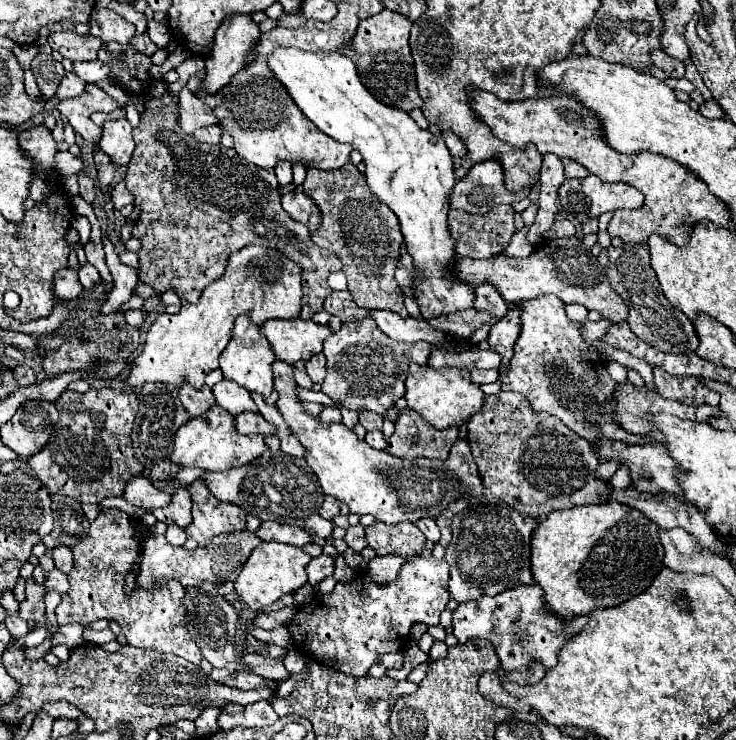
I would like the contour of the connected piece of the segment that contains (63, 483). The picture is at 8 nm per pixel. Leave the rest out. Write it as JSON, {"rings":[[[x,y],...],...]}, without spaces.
{"rings":[[[92,389],[86,393],[64,391],[56,401],[60,419],[48,443],[28,459],[30,473],[40,479],[52,493],[76,499],[78,503],[100,505],[106,497],[118,497],[132,473],[142,469],[132,449],[132,425],[138,411],[136,393]]]}

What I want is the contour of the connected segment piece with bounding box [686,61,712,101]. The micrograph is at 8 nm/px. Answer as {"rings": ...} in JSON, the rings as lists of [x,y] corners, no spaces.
{"rings":[[[688,61],[686,63],[686,79],[702,93],[702,97],[704,97],[704,101],[712,101],[712,93],[710,93],[710,89],[704,85],[704,81],[702,81],[702,77],[700,77],[700,73],[696,71],[696,67]]]}

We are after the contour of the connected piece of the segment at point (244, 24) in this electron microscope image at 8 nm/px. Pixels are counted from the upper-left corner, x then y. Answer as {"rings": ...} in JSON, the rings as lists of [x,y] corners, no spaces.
{"rings":[[[228,15],[228,19],[218,27],[216,35],[214,35],[214,45],[212,51],[206,57],[206,77],[202,79],[202,89],[206,89],[208,93],[216,93],[218,89],[222,89],[232,75],[236,75],[240,69],[244,69],[244,59],[246,55],[252,53],[252,47],[258,43],[262,31],[258,27],[258,23],[252,21],[250,15]]]}

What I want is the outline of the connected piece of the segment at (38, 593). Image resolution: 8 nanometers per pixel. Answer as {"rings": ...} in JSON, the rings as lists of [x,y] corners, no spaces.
{"rings":[[[34,577],[26,579],[26,601],[20,603],[16,617],[46,625],[46,611],[44,611],[44,587],[34,581]]]}

